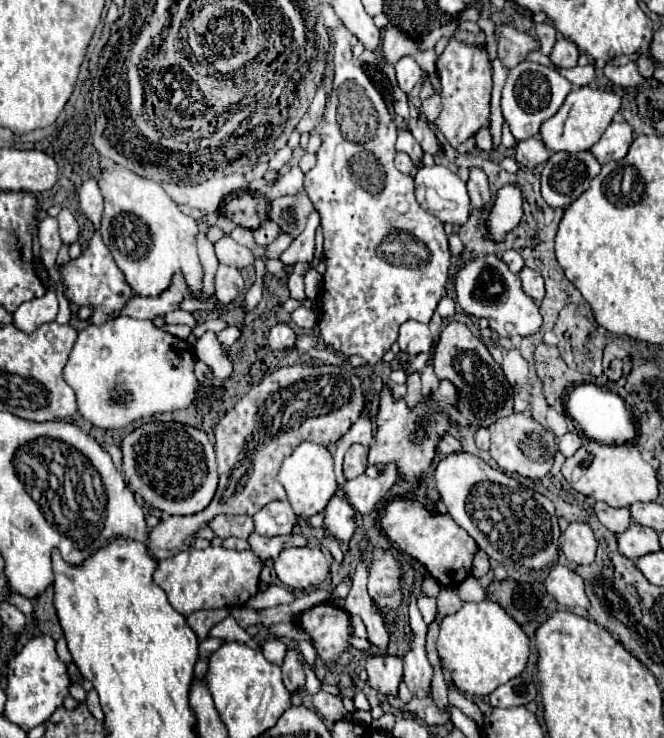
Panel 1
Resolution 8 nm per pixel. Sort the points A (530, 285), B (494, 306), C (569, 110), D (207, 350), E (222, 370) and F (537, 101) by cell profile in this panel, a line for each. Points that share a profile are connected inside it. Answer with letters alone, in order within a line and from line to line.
A
B
C
D E
F

